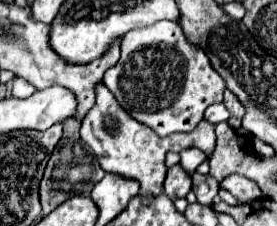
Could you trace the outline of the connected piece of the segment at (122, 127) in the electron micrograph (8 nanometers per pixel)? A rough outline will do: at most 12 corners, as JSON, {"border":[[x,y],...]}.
{"border":[[105,88],[81,122],[81,140],[105,172],[161,194],[165,154],[215,148],[215,126],[159,138]]}

